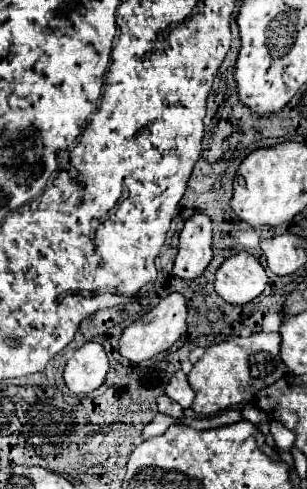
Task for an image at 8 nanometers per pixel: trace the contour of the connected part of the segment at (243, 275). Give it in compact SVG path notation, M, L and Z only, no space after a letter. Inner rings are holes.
M241 251L221 263L213 285L217 295L227 303L245 305L263 293L267 285L267 273L251 253Z

